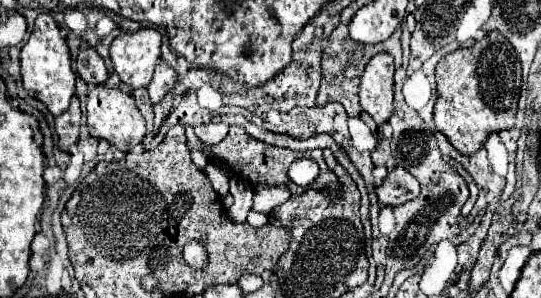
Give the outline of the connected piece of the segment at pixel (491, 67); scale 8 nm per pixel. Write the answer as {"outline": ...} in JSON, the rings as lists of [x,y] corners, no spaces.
{"outline":[[[490,31],[472,47],[456,49],[436,65],[438,101],[434,107],[434,123],[440,133],[462,153],[476,153],[490,133],[510,129],[514,125],[522,67],[514,47],[498,31]]]}

